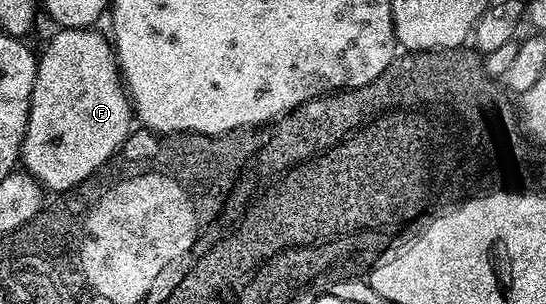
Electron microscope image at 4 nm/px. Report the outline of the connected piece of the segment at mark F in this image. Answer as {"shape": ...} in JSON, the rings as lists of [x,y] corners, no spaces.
{"shape":[[[65,27],[56,30],[56,35],[47,43],[43,55],[38,56],[35,65],[35,84],[33,85],[33,93],[31,94],[31,104],[29,105],[29,121],[25,129],[25,137],[23,138],[23,149],[21,152],[21,167],[27,174],[31,175],[38,181],[39,186],[51,193],[60,193],[72,191],[78,183],[83,179],[89,178],[99,167],[104,167],[109,160],[114,157],[116,151],[122,146],[128,135],[133,130],[133,108],[127,89],[123,85],[123,80],[119,73],[119,60],[115,57],[115,49],[112,40],[106,34],[103,35],[99,29],[88,29],[86,27]]]}

